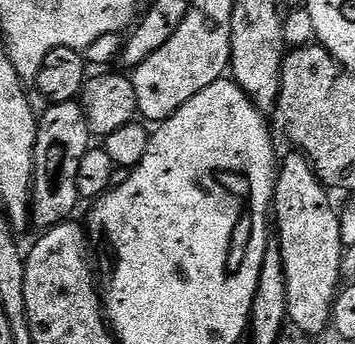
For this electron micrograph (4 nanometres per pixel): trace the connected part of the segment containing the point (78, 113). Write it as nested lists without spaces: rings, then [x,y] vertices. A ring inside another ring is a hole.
[[[79,100],[58,103],[57,105],[49,104],[44,112],[39,114],[30,194],[30,221],[33,226],[37,225],[37,230],[53,229],[75,214],[72,212],[75,211],[76,204],[80,205],[82,201],[78,191],[79,168],[83,156],[86,155],[93,141],[93,131],[88,126],[83,104]]]

